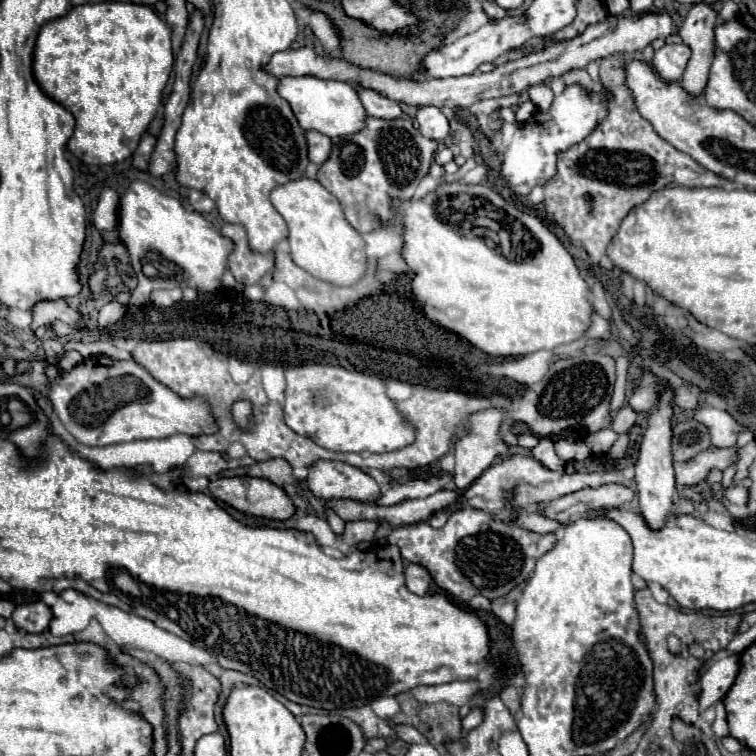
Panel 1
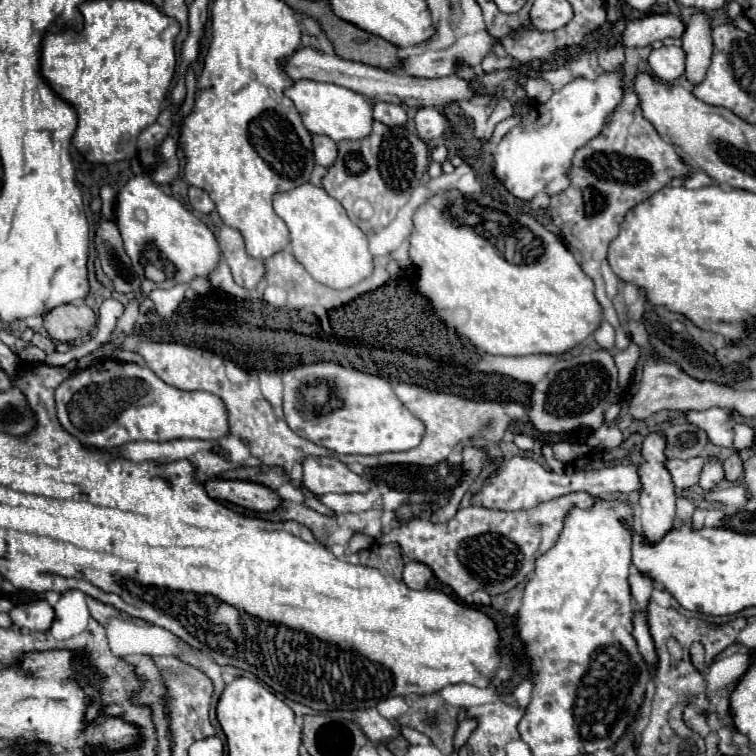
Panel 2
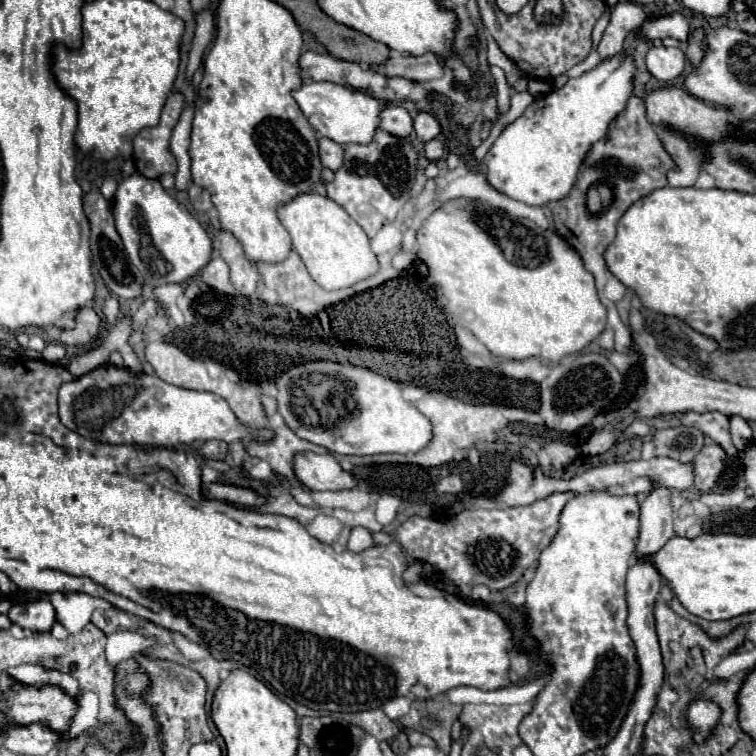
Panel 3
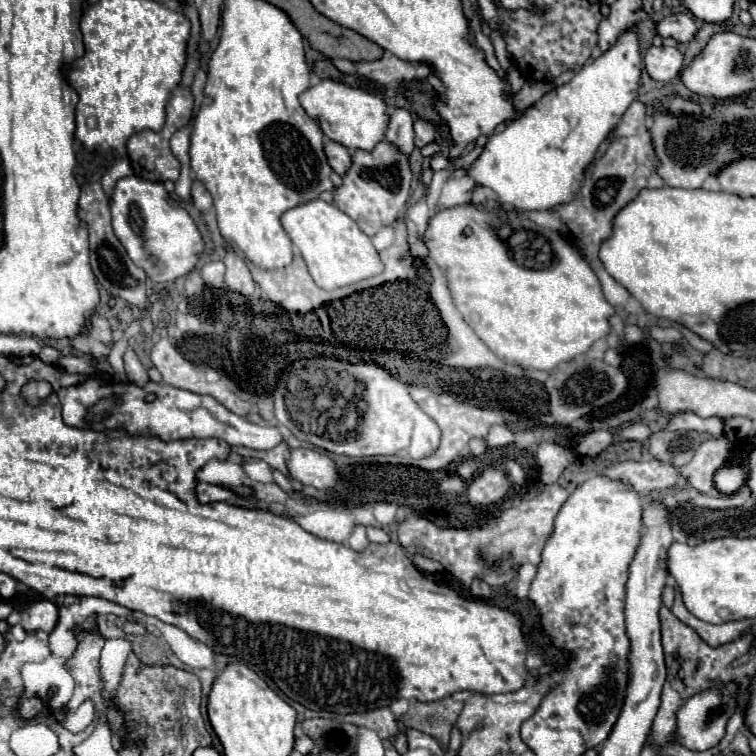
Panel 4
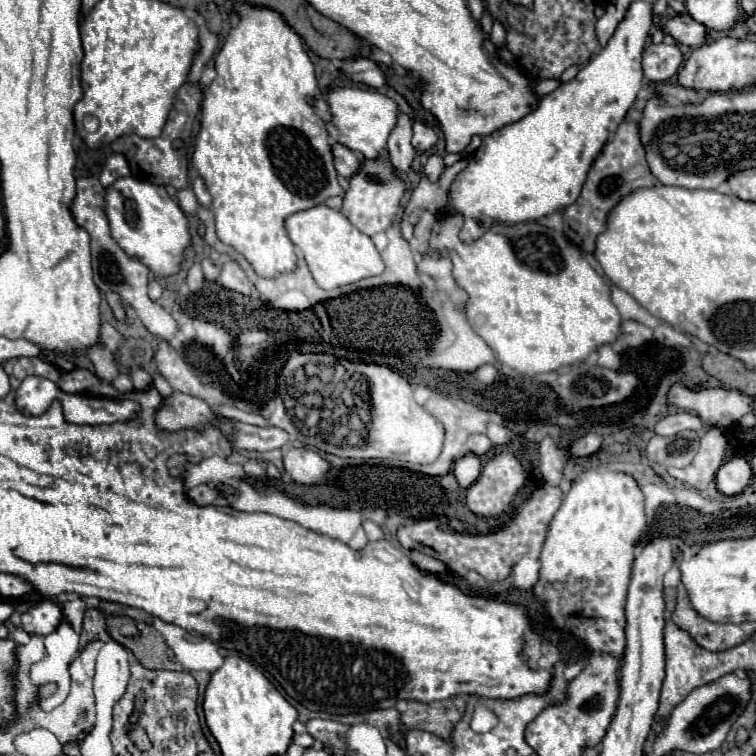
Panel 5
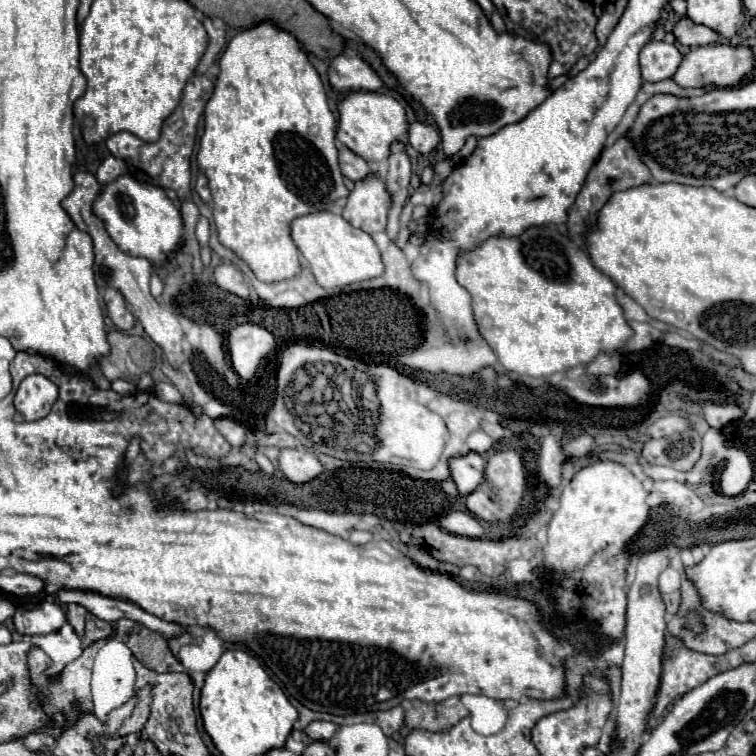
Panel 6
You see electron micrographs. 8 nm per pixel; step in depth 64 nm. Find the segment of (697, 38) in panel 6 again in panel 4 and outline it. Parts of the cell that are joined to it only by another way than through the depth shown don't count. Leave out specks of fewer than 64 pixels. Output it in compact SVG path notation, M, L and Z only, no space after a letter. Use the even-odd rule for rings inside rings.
M678 12L678 14L672 14L672 16L656 22L654 30L660 38L672 36L676 42L690 42L698 30L698 22L694 22L688 14Z

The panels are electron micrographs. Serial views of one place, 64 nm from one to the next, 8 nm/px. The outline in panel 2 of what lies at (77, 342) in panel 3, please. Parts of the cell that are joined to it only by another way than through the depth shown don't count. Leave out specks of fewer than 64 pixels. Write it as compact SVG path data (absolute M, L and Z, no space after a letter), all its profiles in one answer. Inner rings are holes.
M62 304L48 310L44 316L44 328L58 342L74 342L88 334L96 322L96 314L84 304Z

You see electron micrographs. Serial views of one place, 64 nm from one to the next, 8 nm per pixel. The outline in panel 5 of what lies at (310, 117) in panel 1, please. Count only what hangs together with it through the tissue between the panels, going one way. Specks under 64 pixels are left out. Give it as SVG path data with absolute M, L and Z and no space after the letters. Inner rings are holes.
M334 86L324 94L324 98L330 112L326 130L334 142L344 144L346 148L362 154L364 158L378 158L386 150L388 134L398 118L398 108L388 96L382 96L378 92L368 92L362 88Z

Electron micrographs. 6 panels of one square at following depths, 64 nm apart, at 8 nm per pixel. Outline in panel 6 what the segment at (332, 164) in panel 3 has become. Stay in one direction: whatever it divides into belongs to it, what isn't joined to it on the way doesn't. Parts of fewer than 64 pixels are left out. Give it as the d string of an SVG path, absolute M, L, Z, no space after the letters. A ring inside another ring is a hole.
M340 148L338 160L340 160L342 176L346 176L350 180L362 180L364 176L368 176L372 172L368 162L364 158L360 158L358 154L354 154L352 150L348 150L348 148Z

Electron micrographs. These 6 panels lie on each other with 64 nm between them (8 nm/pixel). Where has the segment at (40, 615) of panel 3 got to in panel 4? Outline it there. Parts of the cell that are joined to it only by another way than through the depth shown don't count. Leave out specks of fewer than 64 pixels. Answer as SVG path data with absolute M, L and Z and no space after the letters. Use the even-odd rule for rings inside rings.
M40 600L26 610L14 610L6 620L12 626L20 624L28 632L42 630L48 634L48 632L52 632L52 628L58 622L58 608L50 600Z

